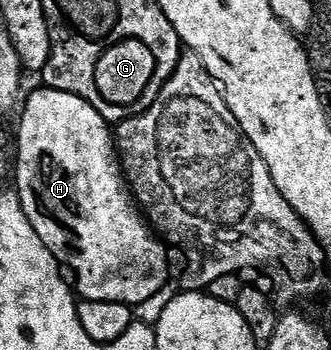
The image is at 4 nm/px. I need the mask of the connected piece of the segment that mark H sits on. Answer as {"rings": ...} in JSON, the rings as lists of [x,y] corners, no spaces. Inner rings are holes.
{"rings":[[[37,89],[31,92],[18,122],[16,193],[22,201],[24,216],[28,216],[32,228],[36,228],[36,236],[44,240],[61,265],[74,273],[72,278],[77,293],[82,293],[85,301],[123,302],[125,306],[135,308],[150,296],[155,296],[172,278],[171,255],[163,239],[151,229],[128,193],[116,138],[101,109],[95,103],[63,90]]]}

